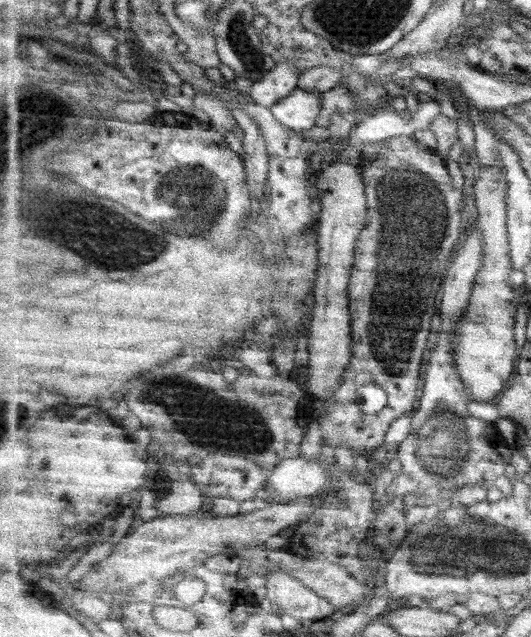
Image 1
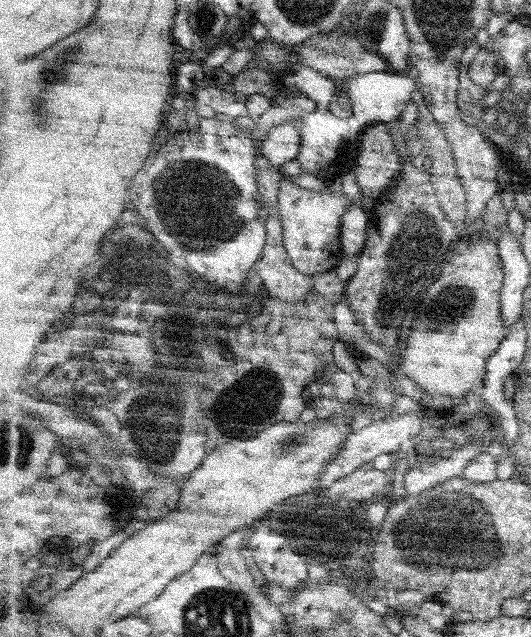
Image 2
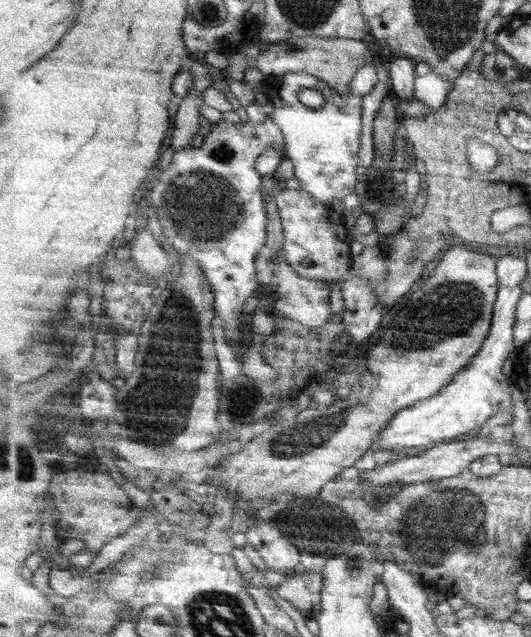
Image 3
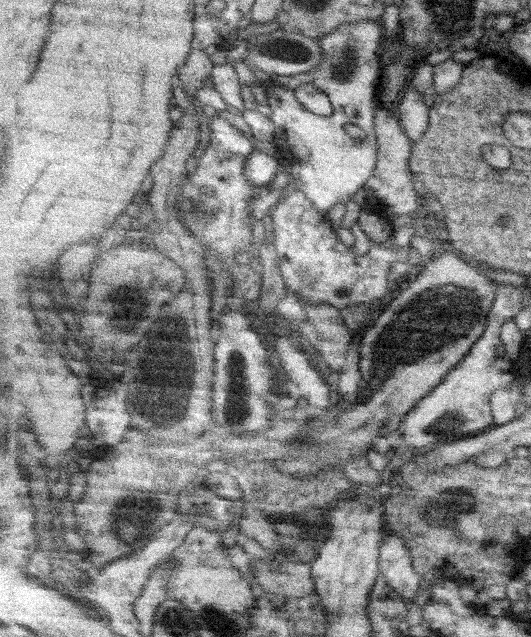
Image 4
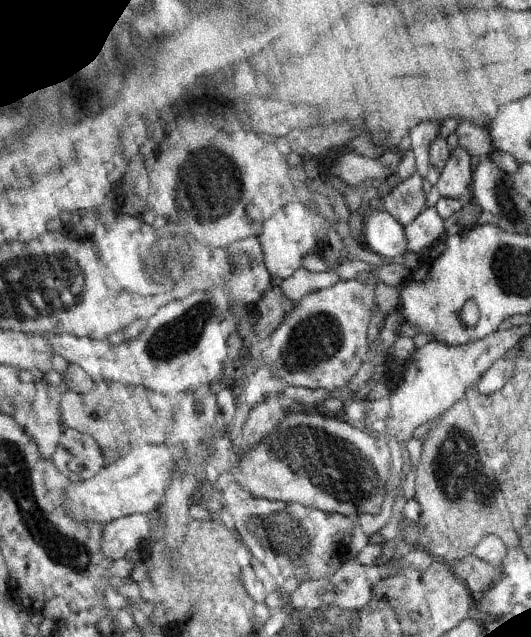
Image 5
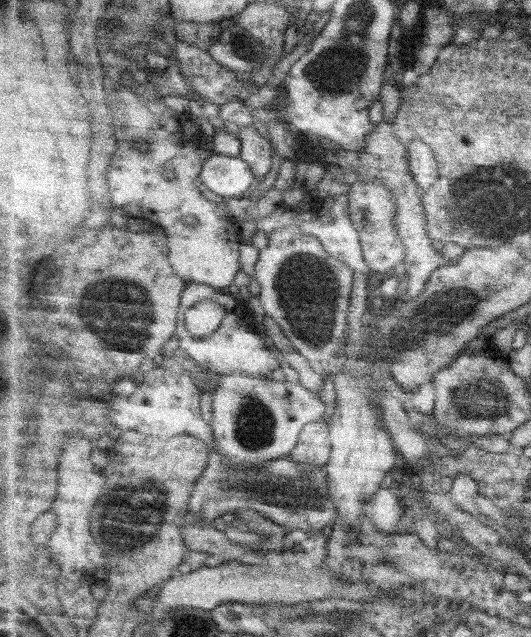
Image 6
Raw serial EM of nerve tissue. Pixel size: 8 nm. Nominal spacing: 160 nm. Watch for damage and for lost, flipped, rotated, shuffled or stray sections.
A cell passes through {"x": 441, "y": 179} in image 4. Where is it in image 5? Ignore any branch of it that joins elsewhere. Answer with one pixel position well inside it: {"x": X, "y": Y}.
{"x": 494, "y": 459}

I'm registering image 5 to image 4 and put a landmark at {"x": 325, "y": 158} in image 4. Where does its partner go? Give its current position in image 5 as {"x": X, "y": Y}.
{"x": 436, "y": 300}

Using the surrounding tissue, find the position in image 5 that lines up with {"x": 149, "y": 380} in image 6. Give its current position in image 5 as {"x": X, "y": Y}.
{"x": 158, "y": 242}

